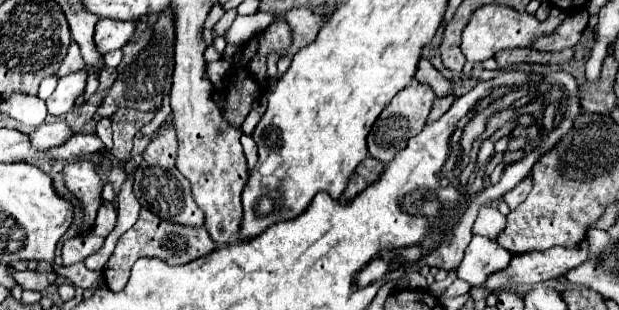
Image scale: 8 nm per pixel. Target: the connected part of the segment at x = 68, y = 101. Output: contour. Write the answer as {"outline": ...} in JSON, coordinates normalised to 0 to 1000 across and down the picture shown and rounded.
{"outline":[[[128,226],[128,232],[118,232],[118,239],[95,252],[89,297],[73,323],[76,361],[82,374],[108,368],[118,348],[121,316],[137,290],[137,258],[141,258],[137,226]]]}

